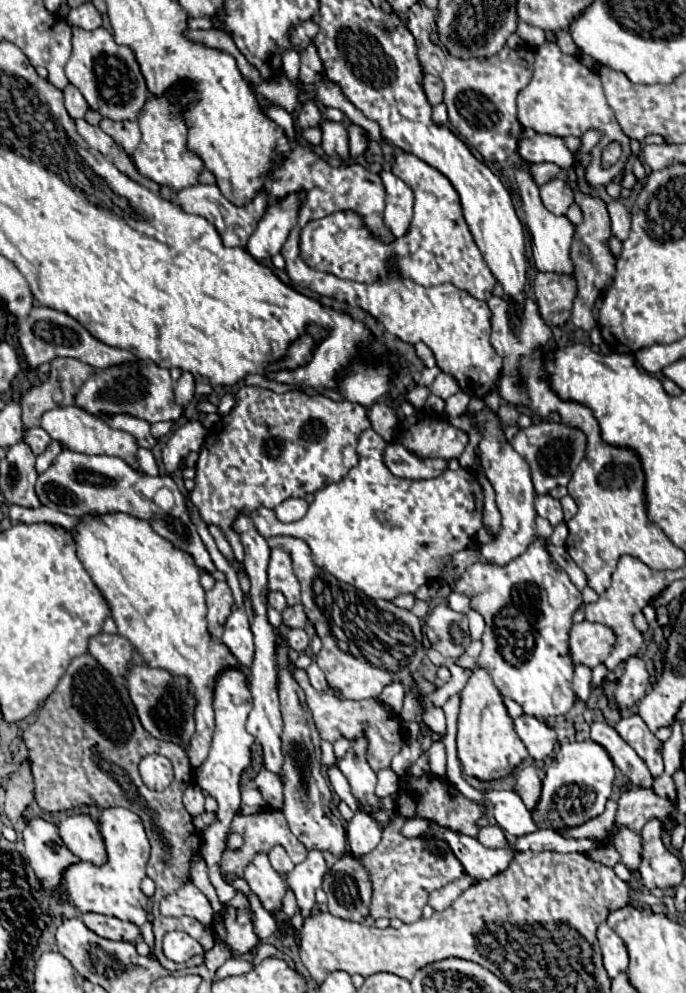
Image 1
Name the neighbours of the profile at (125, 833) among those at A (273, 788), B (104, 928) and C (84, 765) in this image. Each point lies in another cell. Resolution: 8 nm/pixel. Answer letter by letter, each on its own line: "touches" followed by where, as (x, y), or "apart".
A: apart
B: touches (111, 915)
C: touches (143, 829)

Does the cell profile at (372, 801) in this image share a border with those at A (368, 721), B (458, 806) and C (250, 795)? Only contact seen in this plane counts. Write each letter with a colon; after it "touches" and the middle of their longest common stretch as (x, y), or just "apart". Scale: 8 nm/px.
A: touches (365, 753)
B: touches (397, 800)
C: apart

